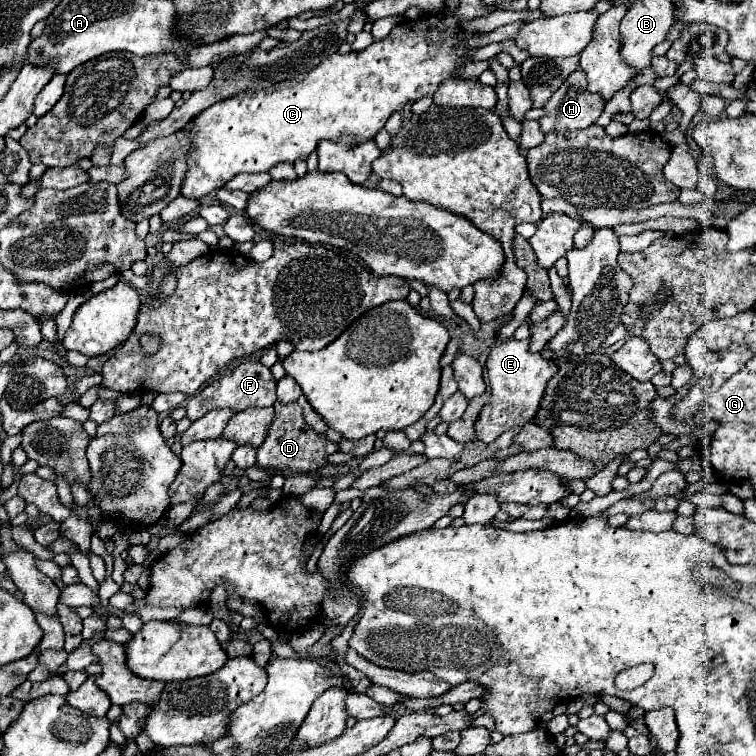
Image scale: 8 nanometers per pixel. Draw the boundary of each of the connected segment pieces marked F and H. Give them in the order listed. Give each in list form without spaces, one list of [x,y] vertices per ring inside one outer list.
[[[241,362],[233,372],[223,374],[217,378],[213,384],[205,386],[197,396],[191,396],[185,404],[187,418],[197,420],[205,416],[209,410],[215,408],[231,408],[235,412],[245,410],[245,408],[263,408],[263,406],[273,406],[277,396],[275,396],[275,378],[271,376],[271,370],[265,368],[261,362]]]
[[[577,70],[545,104],[547,116],[543,116],[539,124],[545,134],[583,130],[601,116],[603,108],[605,104],[601,102],[601,96],[589,94],[585,90],[585,74]]]

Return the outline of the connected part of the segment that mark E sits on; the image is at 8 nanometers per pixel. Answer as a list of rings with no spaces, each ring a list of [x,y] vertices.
[[[505,340],[491,348],[487,358],[487,376],[491,386],[491,398],[479,414],[475,424],[477,440],[491,444],[509,428],[531,422],[539,410],[545,386],[553,374],[557,374],[557,364],[543,358],[539,352],[529,352],[529,340]]]

